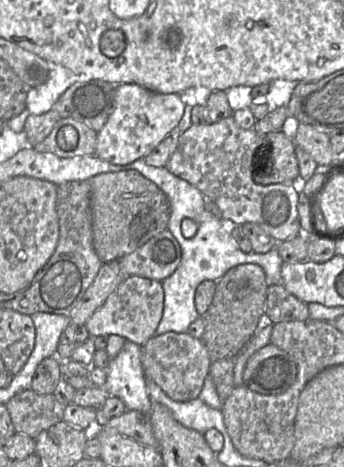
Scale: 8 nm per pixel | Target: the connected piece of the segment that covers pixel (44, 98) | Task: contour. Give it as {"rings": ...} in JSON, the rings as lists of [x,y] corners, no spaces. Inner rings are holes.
{"rings":[[[51,64],[48,80],[28,91],[26,109],[32,115],[48,112],[53,108],[59,97],[78,81],[80,81],[80,77],[70,69],[59,64]]]}

